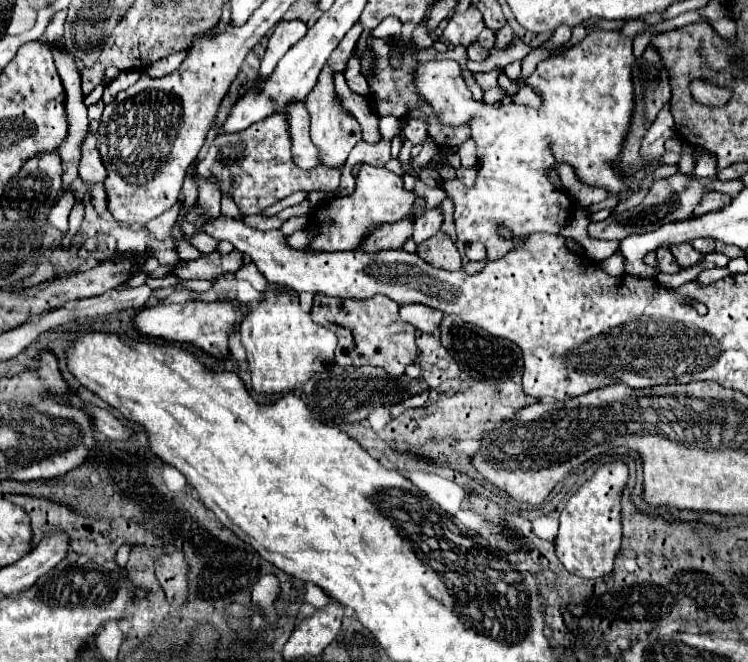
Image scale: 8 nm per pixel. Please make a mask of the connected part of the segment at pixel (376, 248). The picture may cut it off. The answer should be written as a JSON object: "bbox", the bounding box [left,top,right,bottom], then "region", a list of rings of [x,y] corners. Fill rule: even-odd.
{"bbox":[362,220,412,254],"region":[[[400,220],[396,224],[384,224],[372,230],[372,234],[364,240],[362,248],[370,254],[380,252],[380,250],[392,250],[392,248],[402,248],[406,240],[412,236],[412,220]]]}

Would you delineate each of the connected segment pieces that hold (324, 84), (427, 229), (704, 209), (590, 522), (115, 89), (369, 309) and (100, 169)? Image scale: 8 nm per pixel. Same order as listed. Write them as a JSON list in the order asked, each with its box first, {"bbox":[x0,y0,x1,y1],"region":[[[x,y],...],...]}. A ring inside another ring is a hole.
[{"bbox":[304,62,362,168],"region":[[[328,62],[324,64],[324,70],[320,72],[320,82],[316,82],[316,86],[312,88],[312,94],[308,94],[304,104],[306,104],[306,110],[312,120],[310,136],[312,136],[312,142],[320,150],[320,162],[324,162],[324,166],[328,166],[328,168],[342,166],[346,162],[350,150],[362,140],[362,128],[360,128],[358,120],[342,106],[342,102],[336,94],[336,88],[334,88],[334,70],[330,68]]]},{"bbox":[412,208,442,244],"region":[[[434,208],[434,210],[424,210],[416,222],[414,222],[414,236],[412,240],[418,244],[418,242],[426,242],[428,238],[432,238],[432,234],[440,232],[440,226],[442,226],[442,212],[440,208]]]},{"bbox":[694,192,732,216],"region":[[[708,192],[702,202],[696,206],[694,210],[694,216],[700,216],[700,214],[708,214],[712,210],[720,210],[724,206],[728,206],[728,202],[732,202],[732,198],[728,194],[722,194],[722,192]]]},{"bbox":[556,462,628,580],"region":[[[622,462],[604,464],[600,470],[578,488],[560,514],[560,530],[556,536],[556,556],[570,574],[586,580],[608,576],[614,568],[614,558],[620,550],[620,494],[628,480],[628,468]]]},{"bbox":[104,70,141,104],"region":[[[125,70],[120,72],[116,80],[114,80],[106,90],[104,90],[104,104],[114,102],[117,94],[133,85],[141,76],[138,70]]]},{"bbox":[312,296,416,376],"region":[[[314,296],[312,320],[338,336],[338,348],[334,362],[340,366],[380,366],[390,376],[404,374],[404,366],[416,360],[416,344],[414,332],[416,328],[408,326],[400,318],[400,304],[392,302],[388,296],[372,296],[366,300],[350,300],[350,298],[330,298],[330,296]]]},{"bbox":[78,132,106,184],"region":[[[88,132],[86,138],[82,140],[82,146],[80,146],[80,164],[78,164],[80,178],[88,184],[96,184],[96,182],[102,184],[106,178],[106,168],[100,160],[96,146],[98,146],[96,136],[92,132]]]}]

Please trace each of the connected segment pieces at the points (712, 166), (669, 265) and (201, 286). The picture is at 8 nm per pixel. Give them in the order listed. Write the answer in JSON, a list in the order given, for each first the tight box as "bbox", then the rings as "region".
[{"bbox":[694,154,718,178],"region":[[[705,154],[696,163],[694,175],[698,178],[715,177],[718,173],[716,158]]]},{"bbox":[656,248,680,274],"region":[[[660,248],[656,258],[658,258],[658,264],[656,264],[658,272],[662,272],[662,274],[676,274],[676,272],[680,272],[680,266],[674,262],[674,256],[670,254],[670,250]]]},{"bbox":[179,280,213,292],"region":[[[184,280],[179,287],[186,287],[196,292],[207,292],[213,286],[213,280]]]}]

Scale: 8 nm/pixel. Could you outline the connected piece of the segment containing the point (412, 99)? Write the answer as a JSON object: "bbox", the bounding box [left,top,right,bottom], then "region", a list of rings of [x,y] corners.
{"bbox":[362,36,482,122],"region":[[[368,36],[368,44],[370,44],[370,52],[374,52],[376,56],[376,72],[374,76],[370,76],[370,56],[366,56],[362,60],[362,74],[366,76],[368,84],[370,84],[370,94],[374,96],[374,108],[376,108],[376,114],[378,116],[386,116],[386,114],[392,114],[400,120],[406,120],[406,118],[424,118],[426,122],[432,122],[436,116],[432,114],[432,108],[428,108],[428,104],[424,102],[424,98],[420,98],[420,94],[416,94],[416,82],[414,82],[414,68],[420,64],[420,62],[432,62],[432,60],[444,60],[444,58],[454,58],[456,62],[460,62],[460,68],[462,68],[462,74],[464,74],[464,82],[468,82],[468,88],[470,92],[474,94],[476,100],[482,100],[482,88],[474,82],[472,78],[472,72],[466,68],[466,48],[456,48],[456,50],[448,50],[448,52],[436,52],[436,48],[424,48],[420,52],[412,52],[410,46],[402,46],[404,50],[404,64],[400,70],[392,70],[388,66],[388,52],[392,50],[392,44],[388,40],[372,40]]]}

